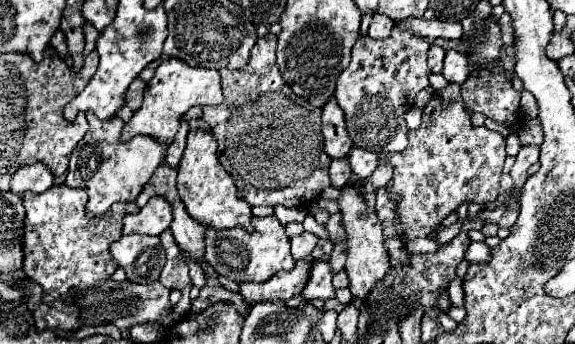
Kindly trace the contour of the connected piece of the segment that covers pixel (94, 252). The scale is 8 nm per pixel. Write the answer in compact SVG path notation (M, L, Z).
M53 185L39 195L23 195L23 205L27 209L23 269L29 279L43 287L45 303L53 303L57 299L73 303L75 289L89 291L107 281L119 267L111 257L109 247L123 235L123 215L137 213L139 207L135 203L123 203L121 209L113 207L105 217L88 219L85 208L87 198L85 189L71 189L67 185Z

